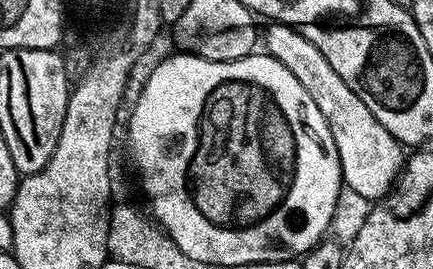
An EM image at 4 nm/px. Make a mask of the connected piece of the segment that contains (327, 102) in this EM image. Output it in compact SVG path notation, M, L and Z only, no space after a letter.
M269 25L269 30L262 34L262 46L272 57L277 58L290 72L294 72L298 84L306 88L310 100L318 104L318 112L326 116L326 124L330 128L330 136L334 136L334 148L338 148L340 170L344 173L343 185L349 186L359 195L371 200L379 200L388 193L400 177L406 161L405 151L401 143L396 141L378 120L374 120L374 112L354 96L350 84L330 68L330 60L299 34L293 26Z

